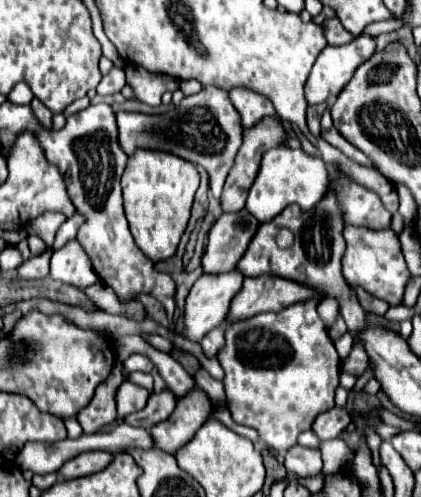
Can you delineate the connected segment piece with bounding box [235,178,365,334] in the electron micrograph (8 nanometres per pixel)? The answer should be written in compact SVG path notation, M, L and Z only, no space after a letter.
M333 178L329 194L313 210L301 212L299 206L287 206L273 220L259 224L247 252L237 262L235 270L239 270L243 276L279 274L281 278L291 278L293 282L315 286L319 294L331 294L331 298L339 302L343 310L343 318L351 318L351 322L347 322L347 328L351 330L351 334L355 334L363 328L365 314L363 308L359 306L359 300L355 298L355 290L347 284L347 280L341 274L341 256L345 250L345 240L341 236L341 230L343 230L343 220L335 200L335 178Z

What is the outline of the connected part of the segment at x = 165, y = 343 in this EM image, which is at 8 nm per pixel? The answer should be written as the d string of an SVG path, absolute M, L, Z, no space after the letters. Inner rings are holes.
M146 334L146 335L142 335L143 339L146 342L149 342L149 344L151 344L151 346L153 346L154 348L157 348L158 350L170 353L170 351L172 350L172 343L169 342L168 339L159 336L159 335L152 335L152 334Z

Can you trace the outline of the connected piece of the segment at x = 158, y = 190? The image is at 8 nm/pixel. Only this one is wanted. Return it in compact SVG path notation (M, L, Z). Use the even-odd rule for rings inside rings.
M135 150L121 176L121 186L125 214L139 250L153 262L171 258L187 226L193 196L199 188L197 168L191 162L183 162L183 158L173 158L159 150Z

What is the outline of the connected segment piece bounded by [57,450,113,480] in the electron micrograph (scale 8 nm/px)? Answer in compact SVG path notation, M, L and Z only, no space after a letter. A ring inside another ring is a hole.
M91 450L91 452L83 452L77 458L71 458L71 462L65 462L59 468L59 476L63 480L73 480L73 478L81 478L81 476L89 476L93 472L103 470L109 462L111 462L113 454L103 452L103 450Z

